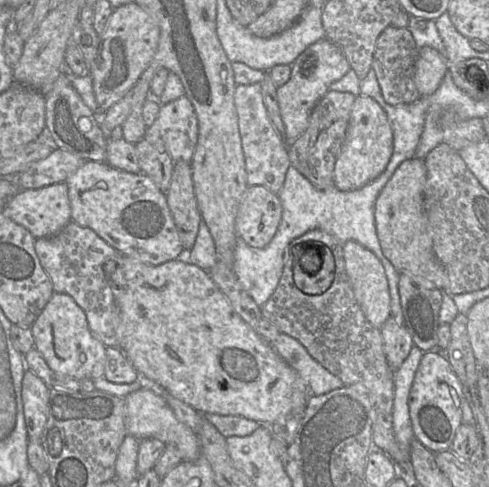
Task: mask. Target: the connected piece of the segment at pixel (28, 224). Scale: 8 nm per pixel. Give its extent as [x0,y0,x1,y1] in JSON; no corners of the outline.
[4,182,72,239]

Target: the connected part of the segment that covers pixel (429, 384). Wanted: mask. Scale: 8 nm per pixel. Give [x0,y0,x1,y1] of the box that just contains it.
[409,352,465,453]

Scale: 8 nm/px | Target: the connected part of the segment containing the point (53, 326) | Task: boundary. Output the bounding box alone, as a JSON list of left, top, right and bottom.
[31,292,106,380]

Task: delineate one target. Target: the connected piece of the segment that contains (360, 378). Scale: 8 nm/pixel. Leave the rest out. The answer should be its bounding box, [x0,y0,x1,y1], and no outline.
[261,230,402,462]

